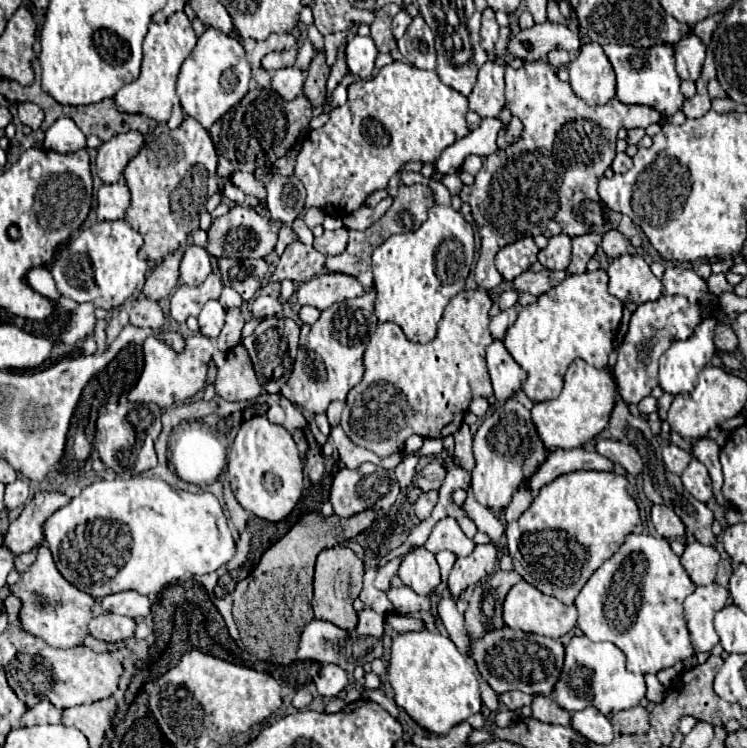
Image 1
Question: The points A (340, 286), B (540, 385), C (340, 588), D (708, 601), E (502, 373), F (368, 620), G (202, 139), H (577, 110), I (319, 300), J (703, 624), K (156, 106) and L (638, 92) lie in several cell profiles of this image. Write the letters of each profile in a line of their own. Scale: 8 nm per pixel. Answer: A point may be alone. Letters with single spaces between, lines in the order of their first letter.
A I
B
C
D J
E
F
G
H
K
L

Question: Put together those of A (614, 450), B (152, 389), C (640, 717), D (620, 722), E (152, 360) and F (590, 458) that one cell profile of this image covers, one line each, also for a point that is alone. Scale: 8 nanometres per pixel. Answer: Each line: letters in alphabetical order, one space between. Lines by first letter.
A
B E
C D
F

